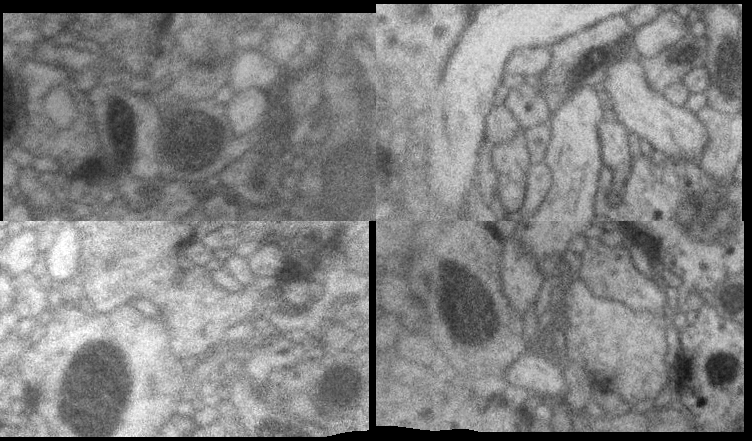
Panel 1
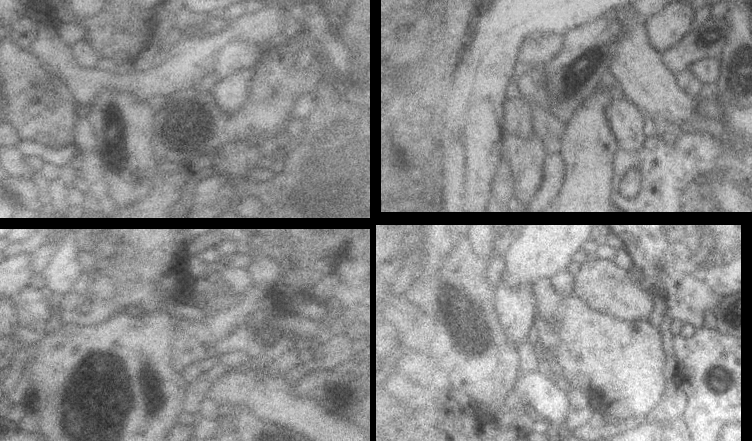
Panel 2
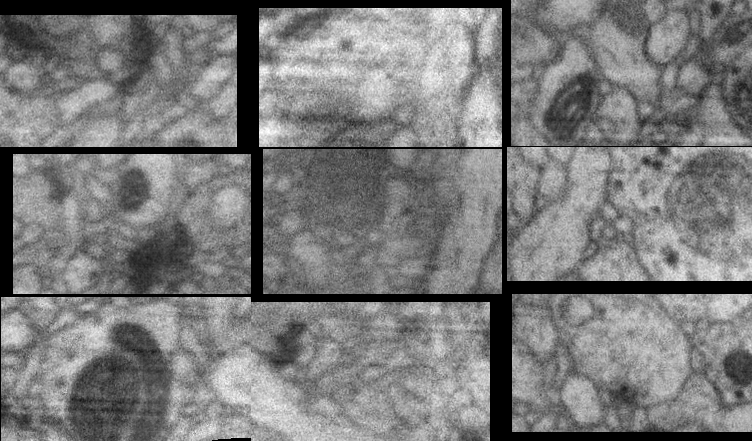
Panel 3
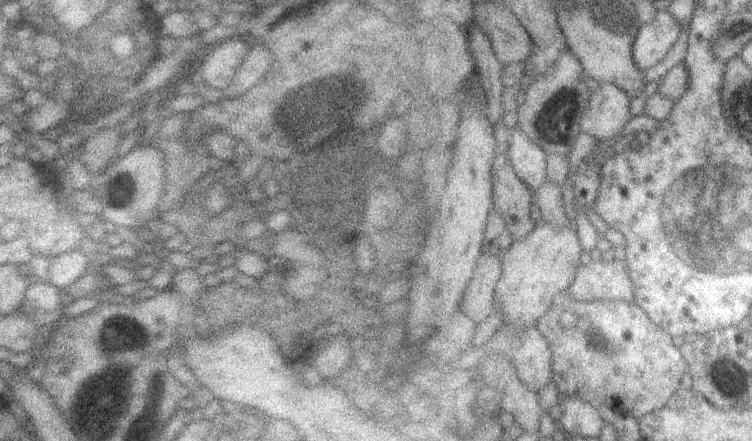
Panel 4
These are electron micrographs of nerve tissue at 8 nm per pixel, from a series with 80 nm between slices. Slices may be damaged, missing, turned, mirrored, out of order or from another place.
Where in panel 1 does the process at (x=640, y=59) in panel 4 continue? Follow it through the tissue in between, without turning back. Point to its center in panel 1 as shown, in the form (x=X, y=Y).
(x=670, y=27)

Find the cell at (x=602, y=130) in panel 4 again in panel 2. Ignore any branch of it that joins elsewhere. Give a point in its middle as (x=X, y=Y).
(x=626, y=119)

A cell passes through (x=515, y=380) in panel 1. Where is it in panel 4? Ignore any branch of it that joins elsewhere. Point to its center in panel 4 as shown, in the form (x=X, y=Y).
(x=578, y=418)

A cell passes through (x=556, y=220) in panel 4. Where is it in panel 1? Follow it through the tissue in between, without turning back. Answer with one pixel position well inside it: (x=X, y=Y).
(x=541, y=178)

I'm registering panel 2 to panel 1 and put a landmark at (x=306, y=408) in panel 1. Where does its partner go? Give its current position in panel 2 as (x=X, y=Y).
(x=308, y=420)

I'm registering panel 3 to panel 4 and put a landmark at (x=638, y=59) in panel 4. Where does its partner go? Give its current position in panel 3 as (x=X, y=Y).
(x=647, y=57)

